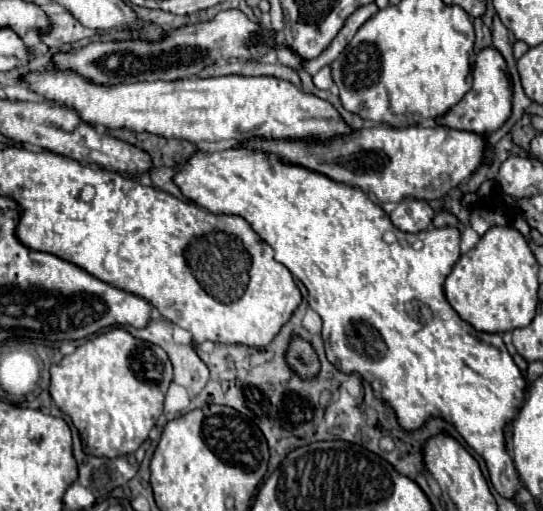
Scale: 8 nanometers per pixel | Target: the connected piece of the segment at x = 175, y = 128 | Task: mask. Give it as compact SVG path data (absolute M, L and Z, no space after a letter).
M45 68L35 70L23 76L29 84L29 90L45 96L47 100L57 100L67 108L79 112L79 116L91 126L105 126L105 128L127 128L133 132L149 132L161 138L175 138L187 142L217 142L217 140L247 140L249 136L259 138L319 138L329 140L335 134L351 132L351 128L343 122L339 112L327 102L313 94L305 94L303 90L295 88L291 82L273 78L273 76L217 76L217 78L181 78L175 82L131 82L119 86L99 86L95 82L87 82L81 74L73 70L59 70L59 68Z

